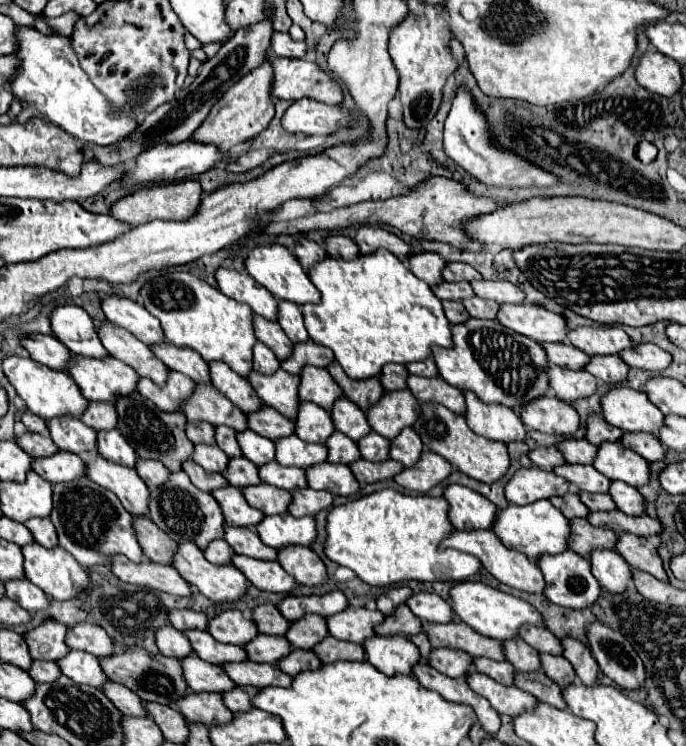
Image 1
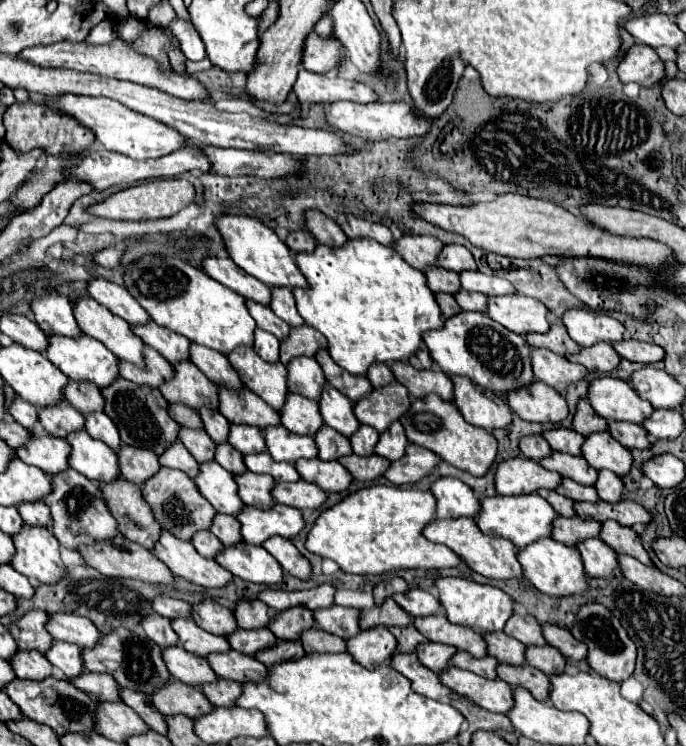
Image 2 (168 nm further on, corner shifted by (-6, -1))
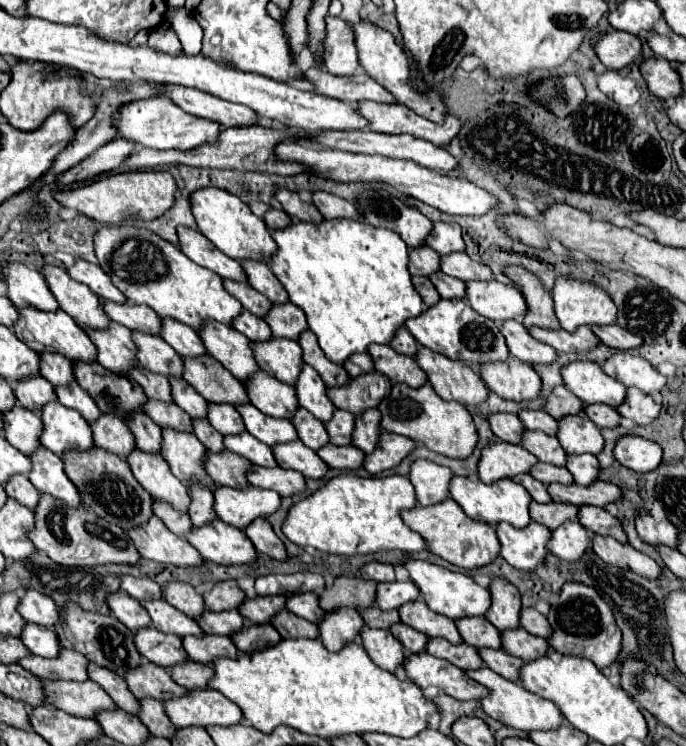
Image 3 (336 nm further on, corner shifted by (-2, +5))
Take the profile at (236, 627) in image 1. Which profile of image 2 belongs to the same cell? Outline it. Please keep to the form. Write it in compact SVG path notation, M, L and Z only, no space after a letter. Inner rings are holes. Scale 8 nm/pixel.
M202 600L200 604L194 604L190 616L200 628L216 636L228 636L238 628L234 614L214 600Z

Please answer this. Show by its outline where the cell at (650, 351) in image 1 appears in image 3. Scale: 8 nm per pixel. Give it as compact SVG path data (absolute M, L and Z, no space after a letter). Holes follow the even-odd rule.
M612 324L612 326L592 326L592 330L606 346L610 346L614 350L620 350L620 352L632 352L640 344L644 344L644 340L640 340L640 336L630 334L628 330L620 328L618 324Z

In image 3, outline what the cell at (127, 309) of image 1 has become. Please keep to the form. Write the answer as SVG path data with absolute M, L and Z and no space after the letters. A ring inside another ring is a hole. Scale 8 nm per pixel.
M78 260L74 266L66 268L66 272L74 280L86 284L94 294L98 294L104 300L112 300L112 302L118 302L118 304L120 302L122 304L128 302L126 296L112 284L112 280L108 280L108 274L104 274L98 264L90 264L86 260Z

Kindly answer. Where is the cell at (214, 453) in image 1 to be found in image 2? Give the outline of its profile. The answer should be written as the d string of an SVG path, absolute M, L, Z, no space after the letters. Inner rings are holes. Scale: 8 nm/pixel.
M180 428L178 432L178 440L188 448L188 452L198 460L214 460L214 442L212 438L208 438L208 434L204 434L204 430L192 430L192 428Z

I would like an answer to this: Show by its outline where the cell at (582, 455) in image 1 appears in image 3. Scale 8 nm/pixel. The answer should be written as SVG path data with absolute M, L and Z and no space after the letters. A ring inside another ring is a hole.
M520 410L518 416L524 422L526 430L540 430L544 434L556 436L556 424L558 424L558 420L548 416L548 412L544 412L544 410Z

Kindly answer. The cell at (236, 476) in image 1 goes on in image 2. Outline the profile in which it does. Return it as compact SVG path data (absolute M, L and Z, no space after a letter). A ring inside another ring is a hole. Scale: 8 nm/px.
M216 444L216 456L214 456L214 460L222 466L222 468L226 468L228 472L232 472L232 474L242 474L242 472L246 472L244 470L244 462L242 462L242 454L238 452L238 450L234 450L230 444Z

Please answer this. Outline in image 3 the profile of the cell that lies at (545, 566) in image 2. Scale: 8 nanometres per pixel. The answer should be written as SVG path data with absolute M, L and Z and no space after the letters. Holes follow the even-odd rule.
M506 522L496 526L498 540L502 544L500 556L514 568L532 572L540 564L544 564L548 552L548 540L552 532L536 522L530 522L528 528L514 528Z

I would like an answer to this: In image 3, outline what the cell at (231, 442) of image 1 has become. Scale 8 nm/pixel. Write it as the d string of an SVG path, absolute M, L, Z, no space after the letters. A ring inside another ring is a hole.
M170 378L170 384L172 384L172 398L184 412L188 412L194 420L208 418L208 402L186 380Z

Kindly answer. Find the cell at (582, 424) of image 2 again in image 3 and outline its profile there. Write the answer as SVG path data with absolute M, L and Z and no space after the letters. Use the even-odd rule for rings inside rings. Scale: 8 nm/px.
M558 386L548 402L544 404L544 410L554 416L556 420L560 420L560 416L574 416L574 414L584 414L584 406L578 400L578 396L574 396L572 392L568 392L568 388Z

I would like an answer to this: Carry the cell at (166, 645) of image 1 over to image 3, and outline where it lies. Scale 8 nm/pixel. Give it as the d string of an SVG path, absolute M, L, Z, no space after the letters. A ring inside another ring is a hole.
M120 592L120 594L110 594L108 596L108 606L114 612L114 616L126 624L130 630L140 630L140 628L150 628L152 620L148 620L148 614L144 612L142 604L134 600L132 596Z

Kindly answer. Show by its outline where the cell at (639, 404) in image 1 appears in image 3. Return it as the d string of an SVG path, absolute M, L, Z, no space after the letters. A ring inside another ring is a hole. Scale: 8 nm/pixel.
M576 360L562 368L564 384L584 404L608 404L618 408L624 402L626 388L612 380L598 364L588 360Z

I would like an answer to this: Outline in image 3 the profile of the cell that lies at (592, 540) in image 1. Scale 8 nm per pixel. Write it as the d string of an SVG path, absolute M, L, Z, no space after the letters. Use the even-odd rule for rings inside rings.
M532 502L530 504L530 516L538 524L544 524L546 528L556 530L560 524L578 518L578 506L572 506L572 504L556 504L556 502L550 502L550 504Z

